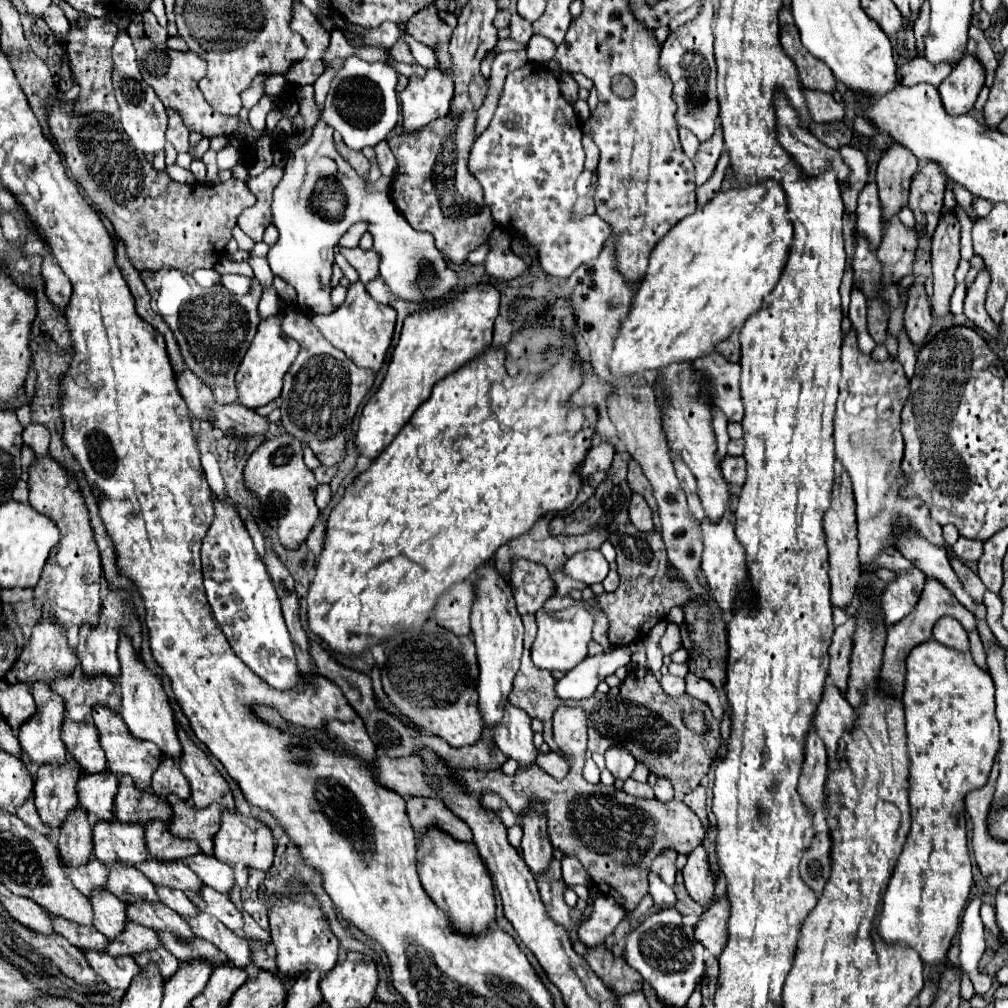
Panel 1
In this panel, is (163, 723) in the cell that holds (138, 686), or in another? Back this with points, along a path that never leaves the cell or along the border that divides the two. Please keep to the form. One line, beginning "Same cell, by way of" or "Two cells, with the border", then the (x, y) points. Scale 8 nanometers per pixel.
Same cell, by way of (145, 706)

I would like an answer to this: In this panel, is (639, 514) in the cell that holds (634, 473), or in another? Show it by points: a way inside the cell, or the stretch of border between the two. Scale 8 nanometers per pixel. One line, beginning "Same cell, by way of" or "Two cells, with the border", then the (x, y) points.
Two cells, with the border (633, 493), (638, 493), (644, 496), (646, 502), (648, 502), (648, 504), (651, 506), (651, 509), (653, 510), (654, 529)

